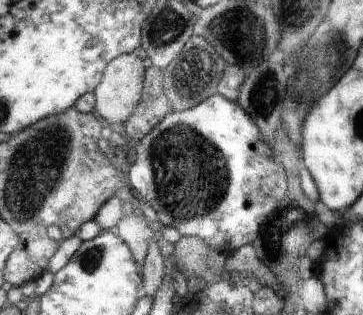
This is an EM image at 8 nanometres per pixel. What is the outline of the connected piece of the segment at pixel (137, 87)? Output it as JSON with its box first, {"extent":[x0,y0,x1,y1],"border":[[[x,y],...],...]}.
{"extent":[93,54,144,127],"border":[[[123,54],[108,63],[102,83],[93,92],[95,93],[95,112],[108,121],[110,127],[124,125],[134,113],[142,97],[144,74],[142,61],[136,55]]]}

